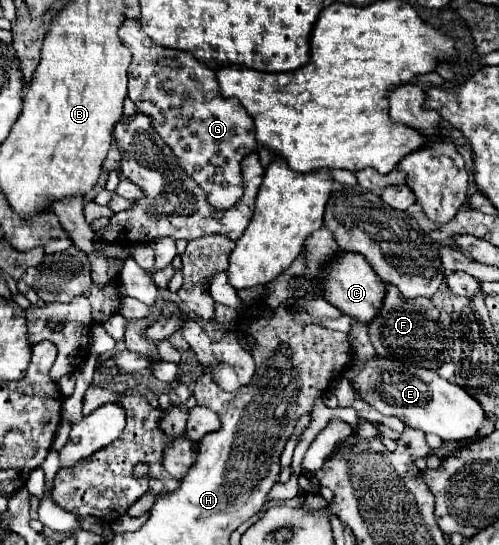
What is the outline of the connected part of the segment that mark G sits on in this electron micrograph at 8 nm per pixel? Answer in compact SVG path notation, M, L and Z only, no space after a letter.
M125 20L119 28L121 44L131 52L129 90L135 110L151 118L151 126L177 156L179 166L205 192L207 202L223 212L243 198L241 160L257 150L251 114L237 98L223 98L213 68L197 62L193 54L157 46L147 38L137 20Z

